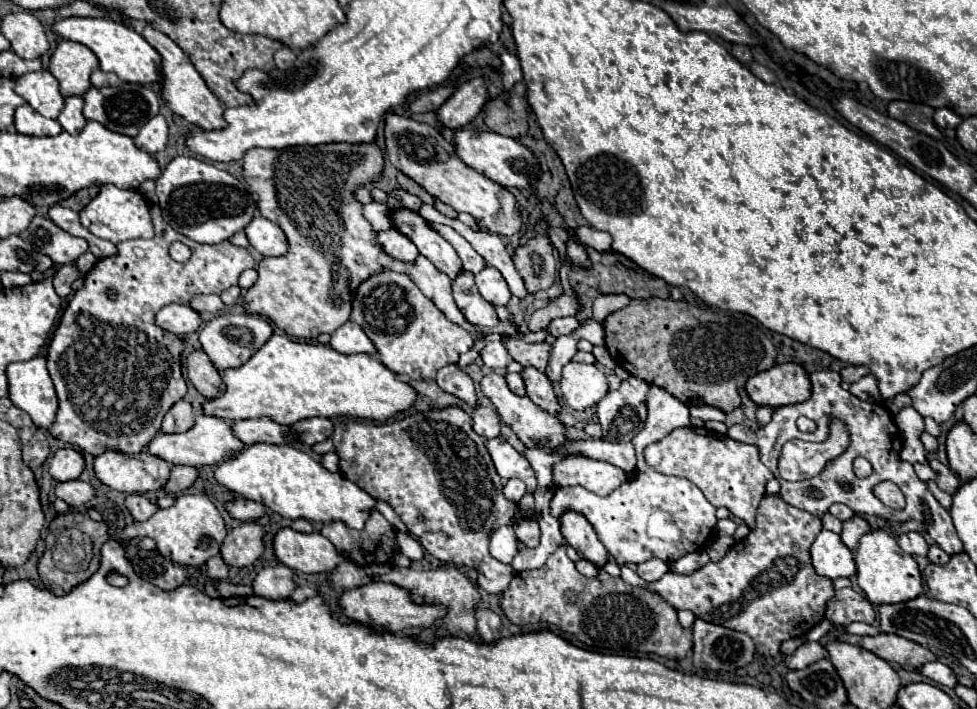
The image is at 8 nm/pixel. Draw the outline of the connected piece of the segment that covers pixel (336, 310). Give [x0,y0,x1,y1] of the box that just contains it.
[244,143,480,339]

